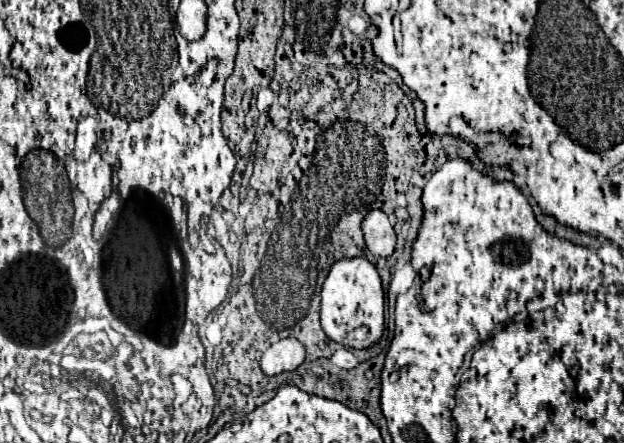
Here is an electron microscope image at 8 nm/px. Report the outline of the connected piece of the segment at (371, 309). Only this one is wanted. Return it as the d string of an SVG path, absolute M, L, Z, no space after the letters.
M364 257L336 261L322 285L320 323L328 339L354 349L368 349L380 341L384 331L384 289L376 267Z

